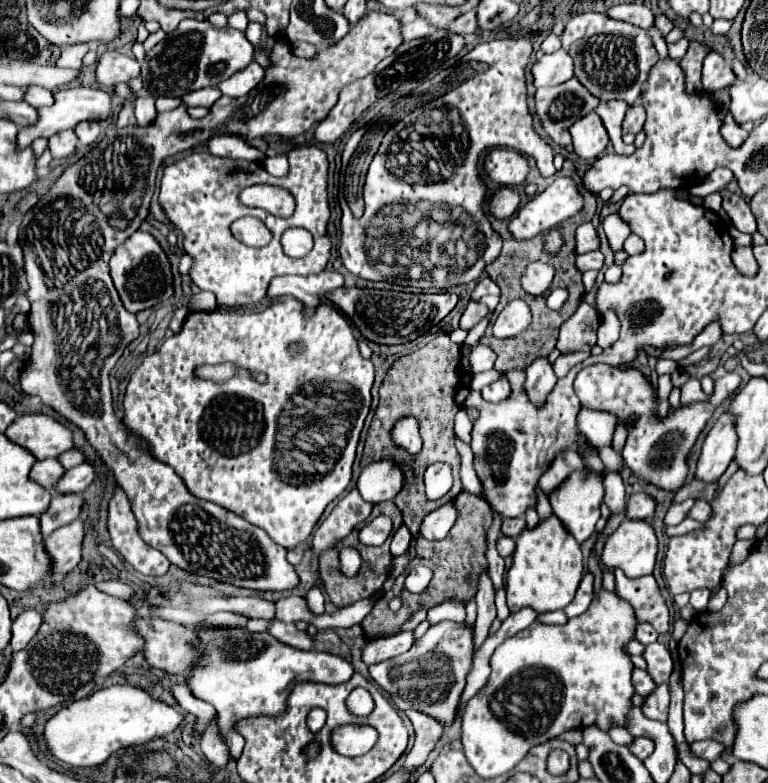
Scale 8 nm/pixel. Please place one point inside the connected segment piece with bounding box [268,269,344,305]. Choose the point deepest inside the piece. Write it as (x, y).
(307, 290)

